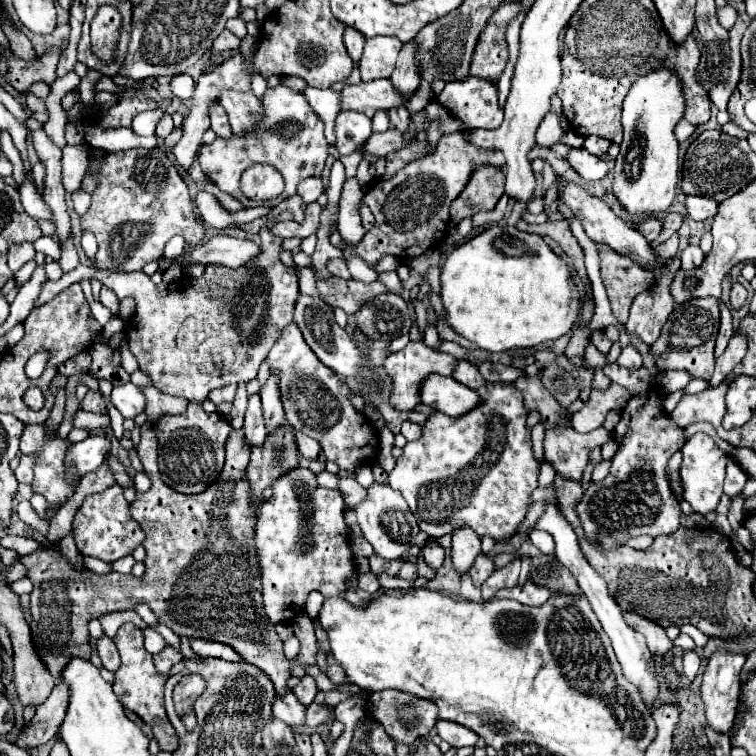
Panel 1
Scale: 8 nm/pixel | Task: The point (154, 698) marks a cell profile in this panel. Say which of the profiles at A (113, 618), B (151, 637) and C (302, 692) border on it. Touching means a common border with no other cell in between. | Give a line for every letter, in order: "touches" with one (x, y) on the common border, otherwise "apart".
A: touches (127, 622)
B: touches (144, 646)
C: apart

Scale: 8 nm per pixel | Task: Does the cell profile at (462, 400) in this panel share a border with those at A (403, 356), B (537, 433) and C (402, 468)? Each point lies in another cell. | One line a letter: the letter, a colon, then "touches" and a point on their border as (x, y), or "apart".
A: touches (423, 380)
B: apart
C: touches (464, 412)

